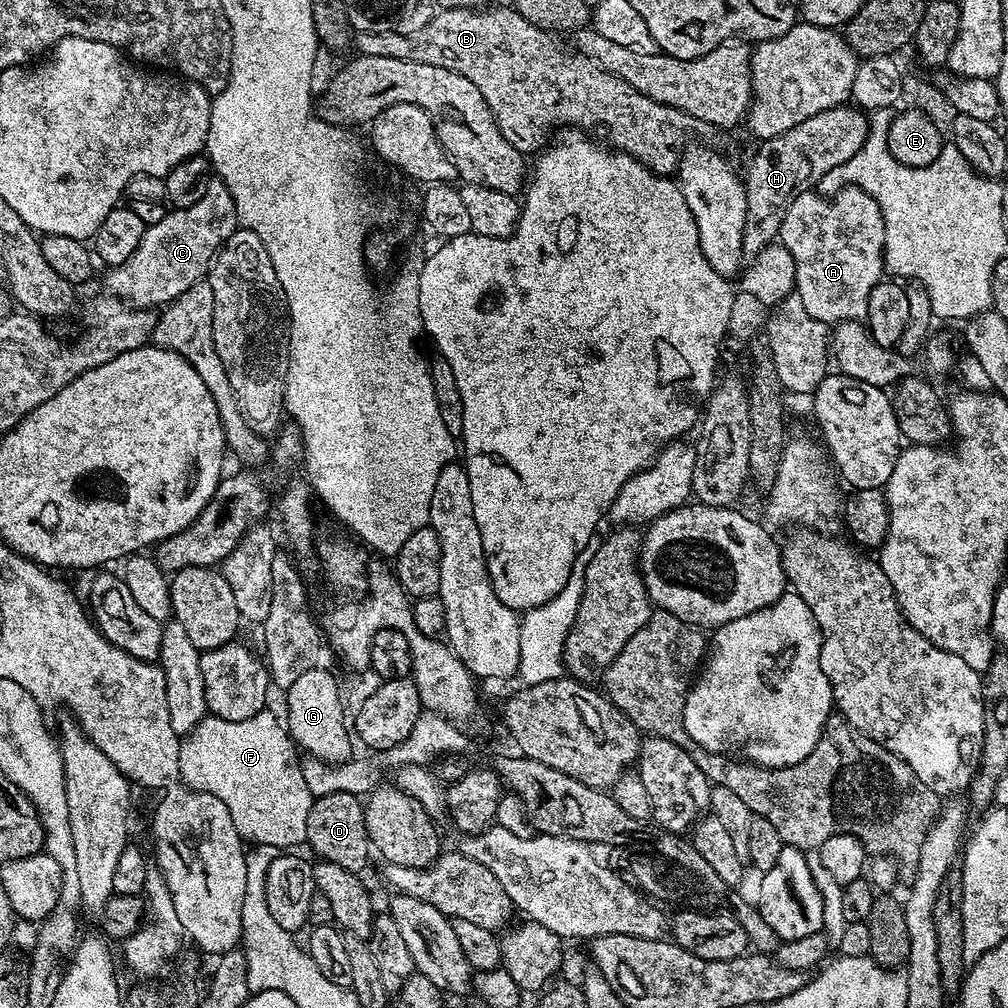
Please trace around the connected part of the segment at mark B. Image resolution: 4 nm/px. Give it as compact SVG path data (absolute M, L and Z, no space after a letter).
M511 6L446 8L433 14L430 22L426 22L422 30L414 30L414 34L356 32L354 38L357 48L355 51L359 55L430 62L430 66L446 66L446 70L454 70L462 74L462 78L470 78L470 82L478 86L486 106L494 114L494 122L502 138L506 138L506 142L510 142L514 150L525 154L543 149L548 131L559 124L566 124L562 126L571 126L585 134L591 134L615 151L625 152L627 156L646 165L651 172L672 174L677 171L685 151L684 143L691 138L692 131L696 128L700 136L713 135L714 132L712 125L698 123L693 116L682 110L671 108L662 102L654 102L654 98L646 98L646 94L638 94L638 90L634 90L630 82L610 74L589 56L584 56L571 47L563 48L553 33L543 32L538 26L526 22L526 18L522 18L522 14L518 14Z

